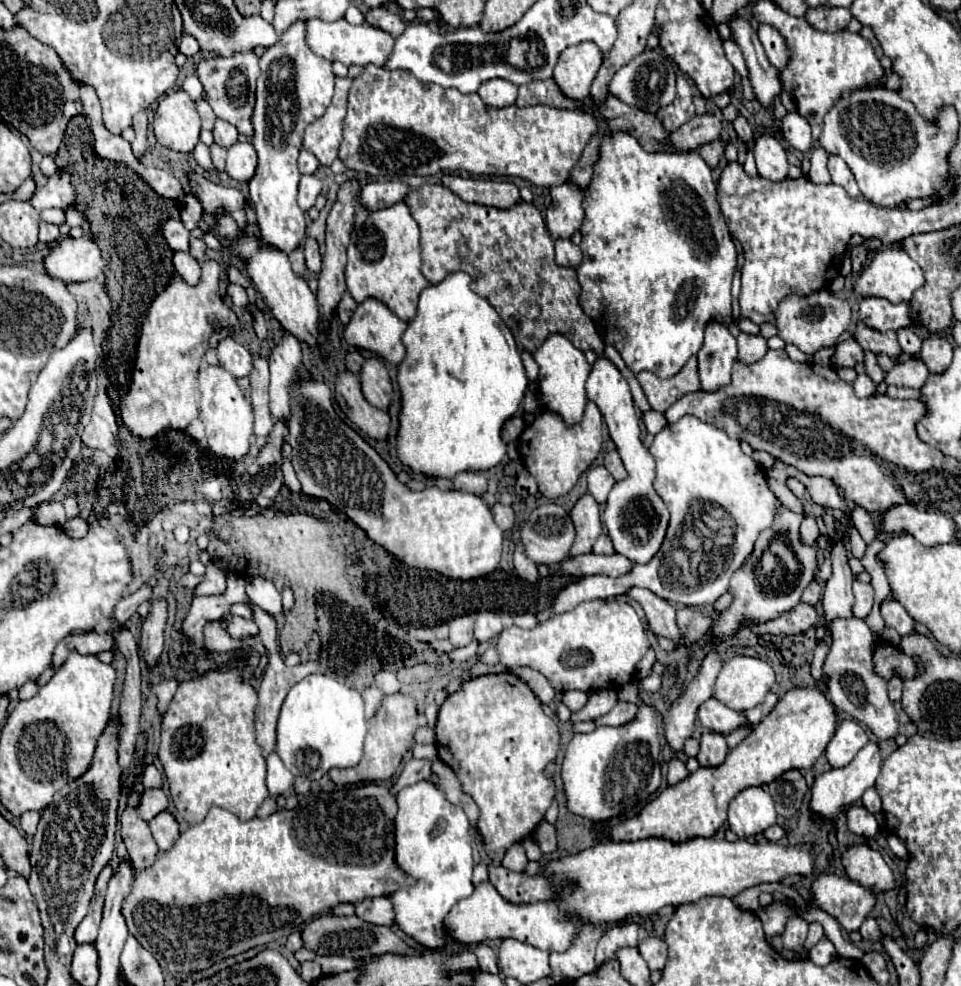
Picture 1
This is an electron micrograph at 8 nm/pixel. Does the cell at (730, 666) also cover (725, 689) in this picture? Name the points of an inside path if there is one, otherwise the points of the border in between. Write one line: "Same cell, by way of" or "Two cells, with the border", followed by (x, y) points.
Same cell, by way of (733, 680)

